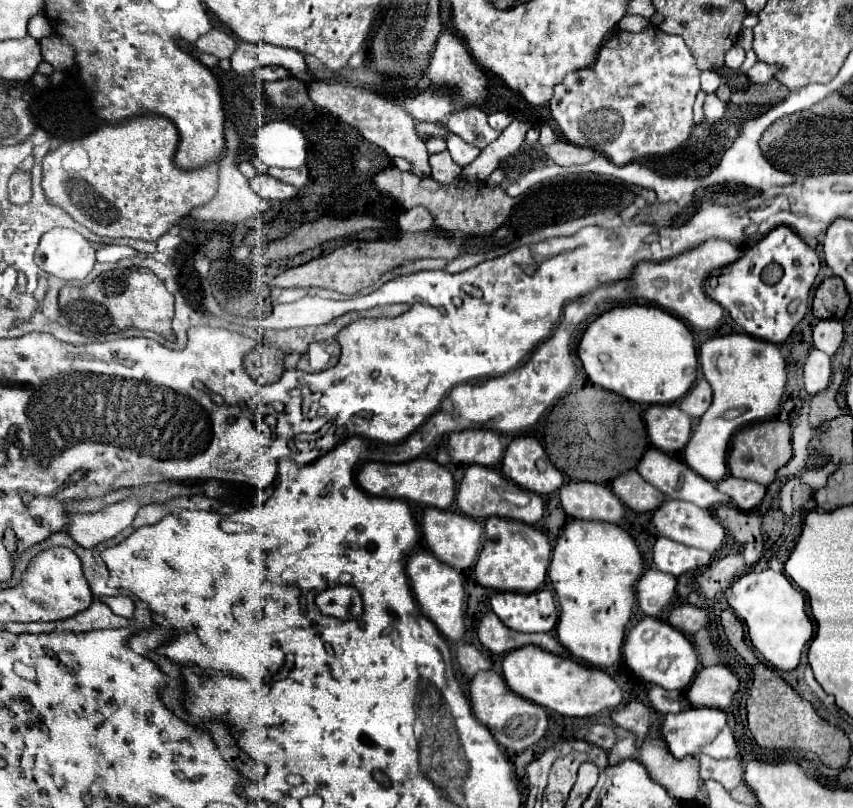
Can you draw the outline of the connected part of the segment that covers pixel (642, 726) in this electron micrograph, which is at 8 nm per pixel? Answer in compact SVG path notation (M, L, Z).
M630 702L628 706L618 708L616 712L612 712L612 720L618 726L634 732L638 740L644 740L650 728L650 712L642 702Z

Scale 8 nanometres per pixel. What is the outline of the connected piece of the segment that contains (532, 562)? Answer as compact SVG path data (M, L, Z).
M496 516L486 520L484 530L484 548L474 566L474 576L478 584L500 592L536 592L546 580L546 572L552 558L552 546L546 534L530 524Z

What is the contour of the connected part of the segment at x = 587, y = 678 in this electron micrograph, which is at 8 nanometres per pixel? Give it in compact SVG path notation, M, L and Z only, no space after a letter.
M524 646L516 648L516 652L508 652L502 662L502 670L512 692L562 716L592 716L606 708L616 708L622 702L620 686L604 670L578 664L572 658L562 658L536 646Z

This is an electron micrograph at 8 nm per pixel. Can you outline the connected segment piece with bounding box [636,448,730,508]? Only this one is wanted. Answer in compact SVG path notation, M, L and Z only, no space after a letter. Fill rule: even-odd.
M650 448L642 460L638 462L638 474L648 482L652 484L654 488L658 488L664 496L668 498L674 498L674 500L686 500L686 502L692 502L700 508L716 508L720 504L728 504L728 496L724 496L722 492L718 492L716 484L704 480L700 474L692 472L684 462L680 462L678 458L670 456L670 454L664 454L660 452L658 448Z

